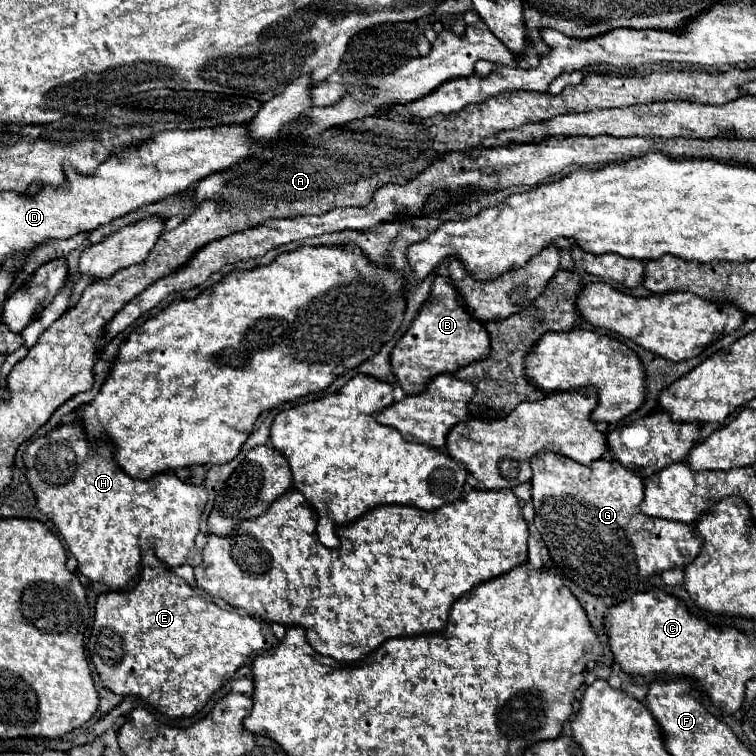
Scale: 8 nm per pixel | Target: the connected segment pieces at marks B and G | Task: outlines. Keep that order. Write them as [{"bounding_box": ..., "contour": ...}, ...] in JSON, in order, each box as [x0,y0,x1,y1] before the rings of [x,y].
[{"bounding_box":[392,277,490,395],"contour":[[[436,277],[430,299],[424,303],[422,311],[392,351],[392,369],[398,377],[400,387],[408,395],[416,395],[426,389],[432,377],[456,373],[472,361],[484,361],[488,353],[490,335],[484,329],[482,321],[468,313],[466,303],[452,285],[450,277]]]},{"bounding_box":[532,451,702,595],"contour":[[[540,451],[538,455],[534,455],[532,459],[532,501],[534,501],[534,509],[536,509],[536,517],[534,517],[534,525],[536,529],[540,531],[548,551],[550,551],[550,557],[556,565],[556,569],[570,581],[574,581],[576,585],[580,585],[582,589],[586,589],[588,593],[594,593],[594,595],[618,595],[634,585],[638,585],[644,577],[650,577],[650,575],[656,575],[656,573],[662,573],[666,569],[672,569],[672,567],[686,567],[690,565],[690,561],[700,553],[700,547],[702,547],[702,539],[694,533],[692,527],[688,527],[686,523],[680,523],[678,521],[670,521],[659,518],[646,517],[642,511],[640,511],[640,503],[644,499],[644,481],[638,473],[626,469],[624,465],[620,465],[618,461],[608,461],[608,459],[598,459],[598,461],[592,461],[590,465],[580,465],[564,455],[558,455],[558,453],[552,453],[552,451]]]}]

